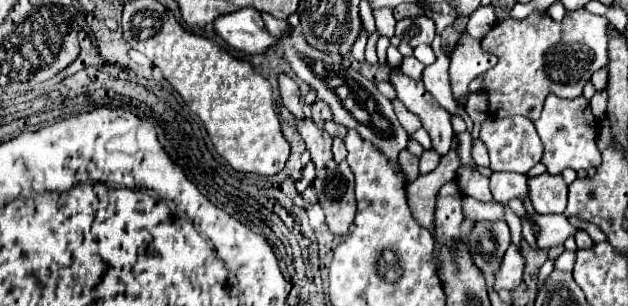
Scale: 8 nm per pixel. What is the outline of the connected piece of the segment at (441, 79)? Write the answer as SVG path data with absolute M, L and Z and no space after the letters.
M436 35L431 47L436 55L436 62L424 68L424 86L426 90L434 96L434 100L446 108L450 114L458 114L467 123L467 130L472 132L474 125L471 118L467 115L464 108L454 104L454 96L450 94L450 76L448 76L448 56L442 52L441 36Z

